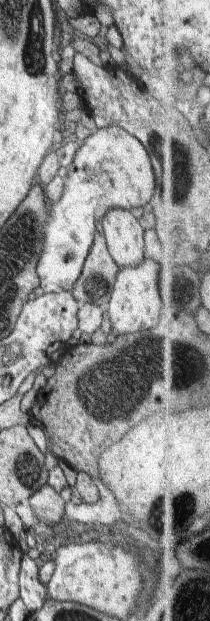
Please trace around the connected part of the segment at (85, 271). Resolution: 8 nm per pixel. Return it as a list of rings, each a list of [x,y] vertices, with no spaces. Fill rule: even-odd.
[[[96,231],[90,253],[73,287],[74,299],[80,306],[85,303],[108,304],[119,269],[107,248],[106,238]]]

